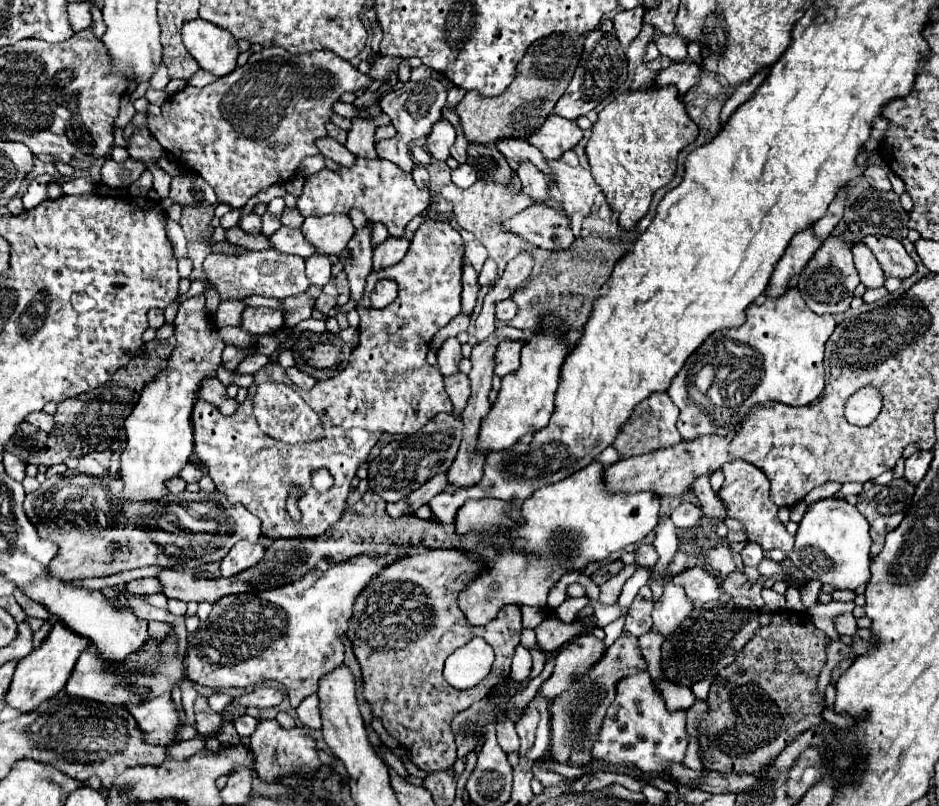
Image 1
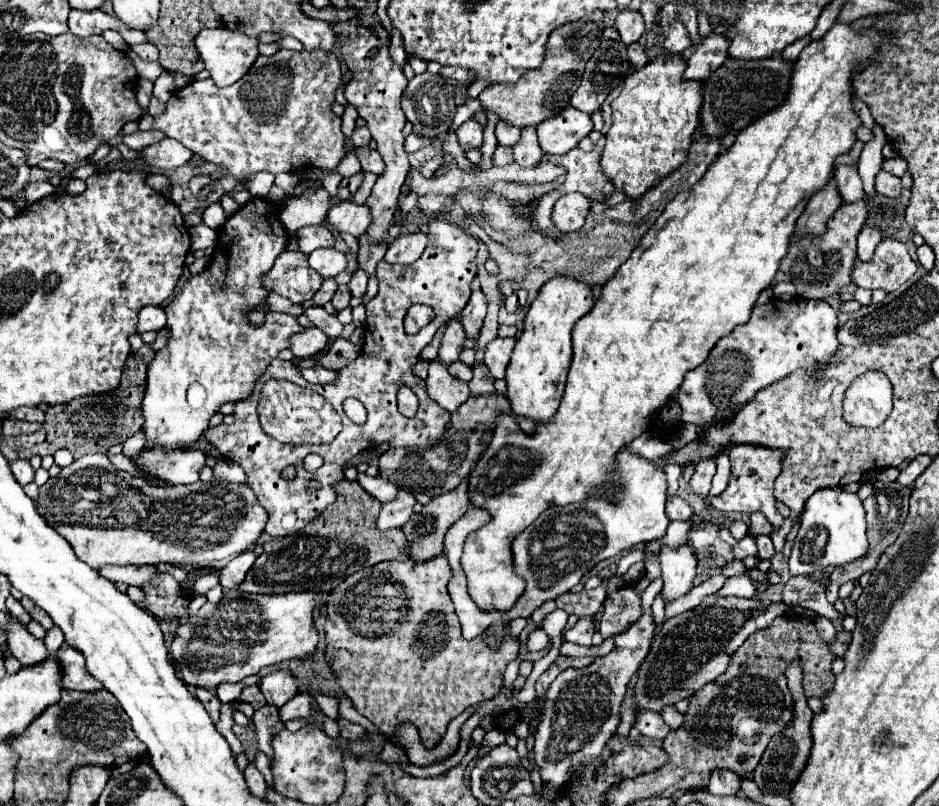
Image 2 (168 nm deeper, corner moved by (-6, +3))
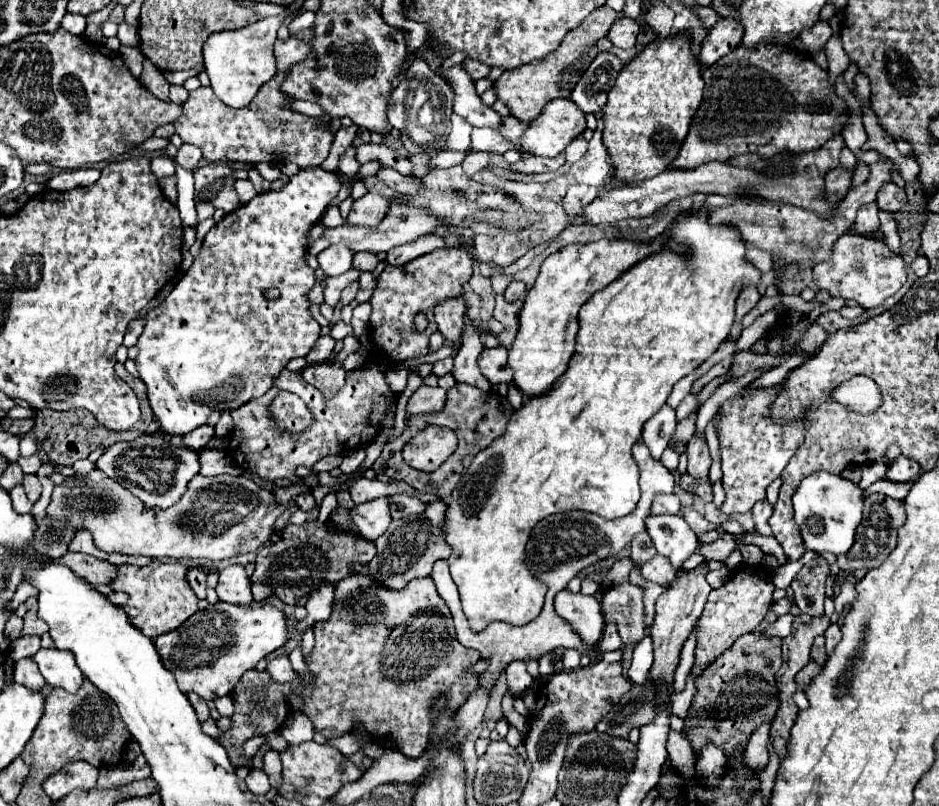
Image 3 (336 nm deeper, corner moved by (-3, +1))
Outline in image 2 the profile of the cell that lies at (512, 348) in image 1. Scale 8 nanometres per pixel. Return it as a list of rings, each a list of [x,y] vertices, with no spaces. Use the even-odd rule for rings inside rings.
[[[496,338],[486,346],[484,364],[488,366],[494,378],[504,378],[514,344],[516,344],[516,338]]]

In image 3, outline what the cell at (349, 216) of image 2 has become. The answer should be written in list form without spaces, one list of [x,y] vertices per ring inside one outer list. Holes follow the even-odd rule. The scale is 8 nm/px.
[[[367,192],[365,196],[353,202],[345,222],[351,226],[379,226],[387,212],[389,212],[387,198],[377,192]]]

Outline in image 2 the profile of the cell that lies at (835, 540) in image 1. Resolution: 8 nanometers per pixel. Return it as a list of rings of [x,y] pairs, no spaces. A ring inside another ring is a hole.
[[[820,488],[804,504],[800,530],[790,554],[790,576],[804,576],[812,572],[812,568],[844,566],[862,558],[866,550],[866,512],[858,494],[842,492],[838,488]]]

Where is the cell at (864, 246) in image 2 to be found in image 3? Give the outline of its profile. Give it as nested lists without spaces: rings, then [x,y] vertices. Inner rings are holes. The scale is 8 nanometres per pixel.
[[[875,202],[861,206],[859,212],[857,212],[857,220],[855,220],[855,232],[859,236],[871,236],[877,230],[879,230],[879,218],[877,218]]]

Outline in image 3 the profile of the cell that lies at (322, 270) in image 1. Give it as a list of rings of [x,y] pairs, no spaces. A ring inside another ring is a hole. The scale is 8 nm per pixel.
[[[329,246],[323,252],[317,254],[317,262],[319,268],[327,274],[327,276],[339,276],[343,272],[347,272],[351,268],[351,260],[353,260],[353,252],[347,246]]]

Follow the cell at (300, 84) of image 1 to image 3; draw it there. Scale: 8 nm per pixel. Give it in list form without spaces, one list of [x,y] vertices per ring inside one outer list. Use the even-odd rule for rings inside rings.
[[[291,36],[287,42],[275,42],[275,59],[277,74],[261,86],[257,98],[249,102],[245,108],[233,110],[231,106],[225,106],[211,90],[197,88],[189,94],[189,98],[181,104],[181,118],[173,122],[175,132],[181,136],[183,142],[195,144],[203,150],[203,158],[207,162],[233,162],[233,164],[259,164],[259,162],[293,162],[299,168],[307,166],[321,166],[321,162],[329,156],[329,150],[333,146],[335,134],[329,122],[319,124],[317,118],[305,116],[301,112],[295,112],[287,108],[295,102],[295,98],[289,98],[289,94],[281,92],[281,82],[285,80],[285,74],[289,72],[289,66],[303,62],[305,56],[309,56],[313,50],[303,40]]]

